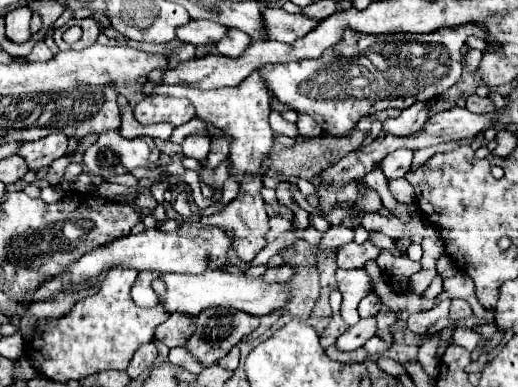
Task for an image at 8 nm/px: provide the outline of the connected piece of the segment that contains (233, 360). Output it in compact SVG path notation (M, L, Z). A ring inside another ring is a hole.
M233 346L231 352L229 352L227 356L223 356L217 364L219 364L221 368L225 368L225 370L235 370L235 368L239 366L239 348Z

